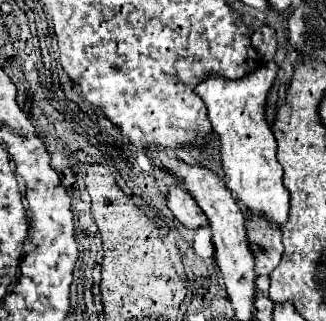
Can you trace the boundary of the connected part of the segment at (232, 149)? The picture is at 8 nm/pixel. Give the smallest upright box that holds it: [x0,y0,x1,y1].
[195,62,289,228]

